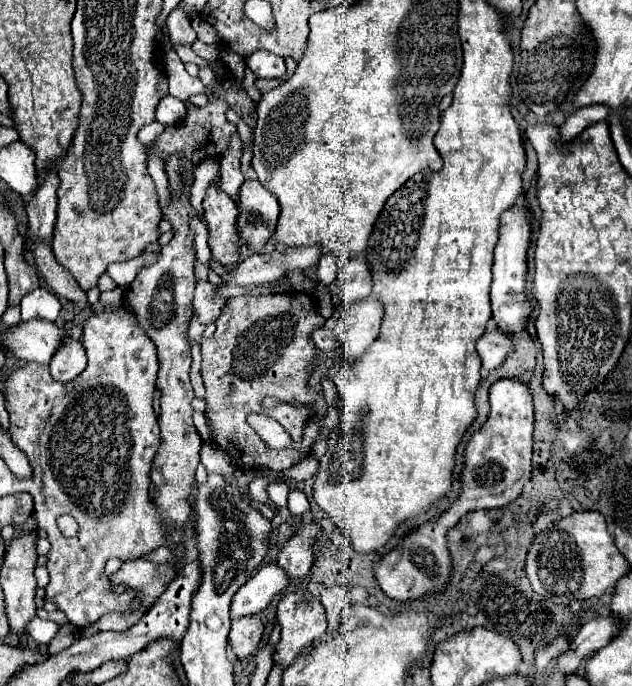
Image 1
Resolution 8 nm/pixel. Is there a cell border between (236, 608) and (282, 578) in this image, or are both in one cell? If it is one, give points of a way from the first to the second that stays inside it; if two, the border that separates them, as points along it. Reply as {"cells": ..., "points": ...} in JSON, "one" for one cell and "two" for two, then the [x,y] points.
{"cells":"one","points":[[240,599]]}

